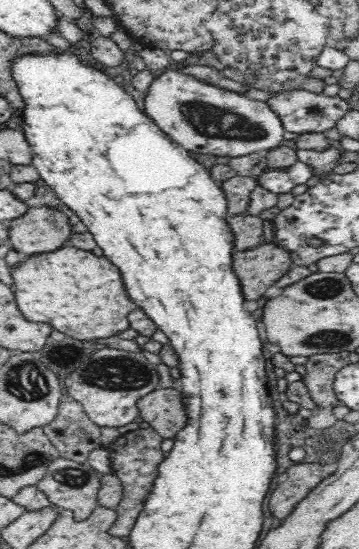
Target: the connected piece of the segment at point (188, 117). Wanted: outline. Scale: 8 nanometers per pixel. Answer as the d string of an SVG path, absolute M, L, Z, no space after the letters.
M175 66L159 73L152 86L148 87L145 112L172 140L180 143L186 150L215 157L236 158L252 153L265 153L280 147L285 131L278 115L268 107L266 101L251 100L240 93L211 86L186 74L180 74Z

